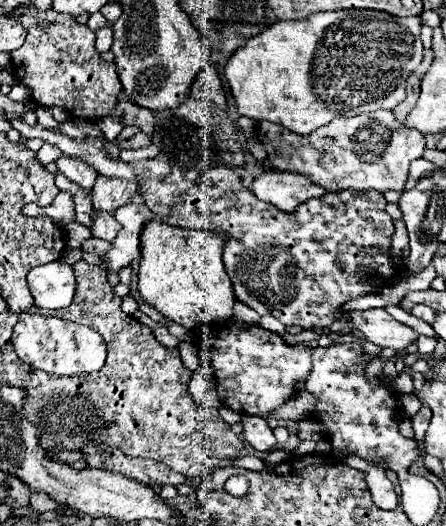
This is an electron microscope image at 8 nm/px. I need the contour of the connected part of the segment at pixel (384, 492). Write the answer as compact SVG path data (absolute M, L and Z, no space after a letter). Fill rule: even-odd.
M349 456L349 458L345 458L345 464L365 472L371 498L379 508L393 510L398 505L394 485L385 474L385 460L377 460L377 464L373 464L373 460L361 460L359 456Z

